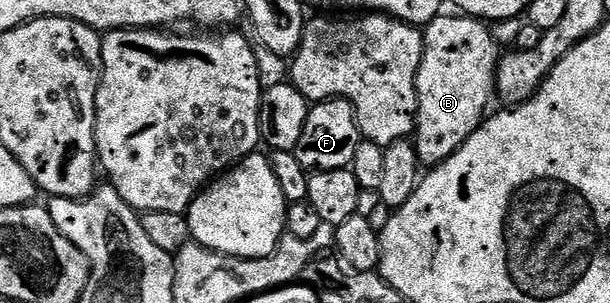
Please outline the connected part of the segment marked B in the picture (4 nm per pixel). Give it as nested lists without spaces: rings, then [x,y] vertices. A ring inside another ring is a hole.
[[[455,16],[435,17],[423,30],[424,54],[416,76],[414,144],[424,167],[442,164],[464,146],[466,139],[484,124],[488,104],[496,93],[496,67],[502,49],[496,46],[495,35],[475,17]]]

